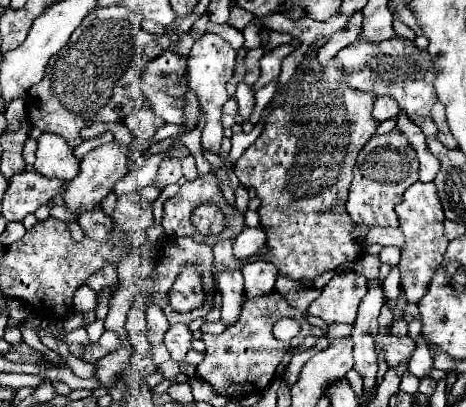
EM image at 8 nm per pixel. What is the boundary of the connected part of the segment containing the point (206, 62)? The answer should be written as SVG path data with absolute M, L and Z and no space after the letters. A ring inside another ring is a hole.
M203 34L191 48L191 54L187 58L189 64L189 86L193 88L197 100L199 100L199 112L205 116L205 126L201 134L201 144L209 152L219 152L221 140L223 140L223 126L221 126L221 116L223 116L223 104L229 100L225 84L233 76L233 66L235 66L235 50L229 46L227 40L223 40L217 34Z

